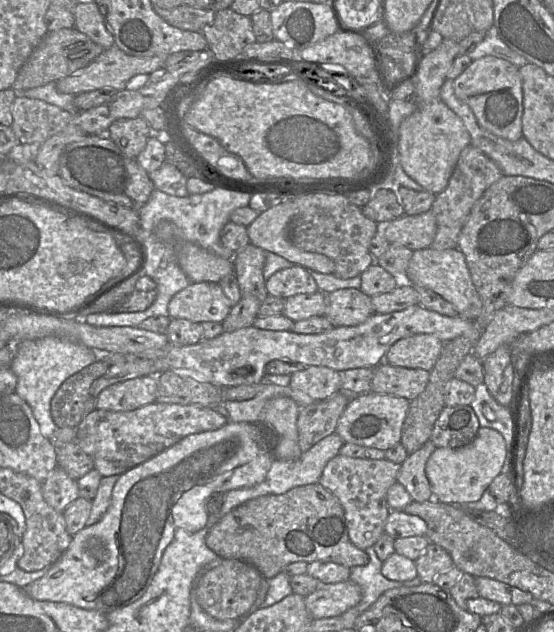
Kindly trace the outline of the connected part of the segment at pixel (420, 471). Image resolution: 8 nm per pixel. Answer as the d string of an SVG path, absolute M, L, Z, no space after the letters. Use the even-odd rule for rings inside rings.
M428 440L400 465L397 481L405 487L413 501L425 502L433 498L425 467L435 449L433 442Z

